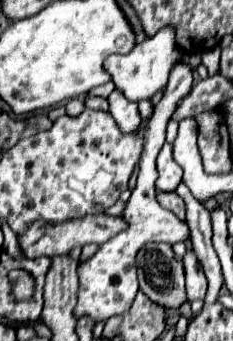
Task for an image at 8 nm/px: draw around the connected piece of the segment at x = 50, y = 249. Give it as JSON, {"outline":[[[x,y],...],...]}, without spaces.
{"outline":[[[104,213],[86,215],[86,217],[80,217],[80,219],[68,219],[64,223],[50,223],[50,221],[38,219],[32,225],[28,225],[24,235],[18,235],[18,245],[20,245],[20,251],[24,253],[26,259],[36,259],[36,257],[42,257],[42,255],[46,255],[46,257],[66,255],[76,245],[80,245],[80,247],[84,247],[88,243],[102,245],[104,241],[108,241],[110,237],[120,233],[124,227],[126,227],[126,223],[122,221],[122,217],[108,217]]]}

